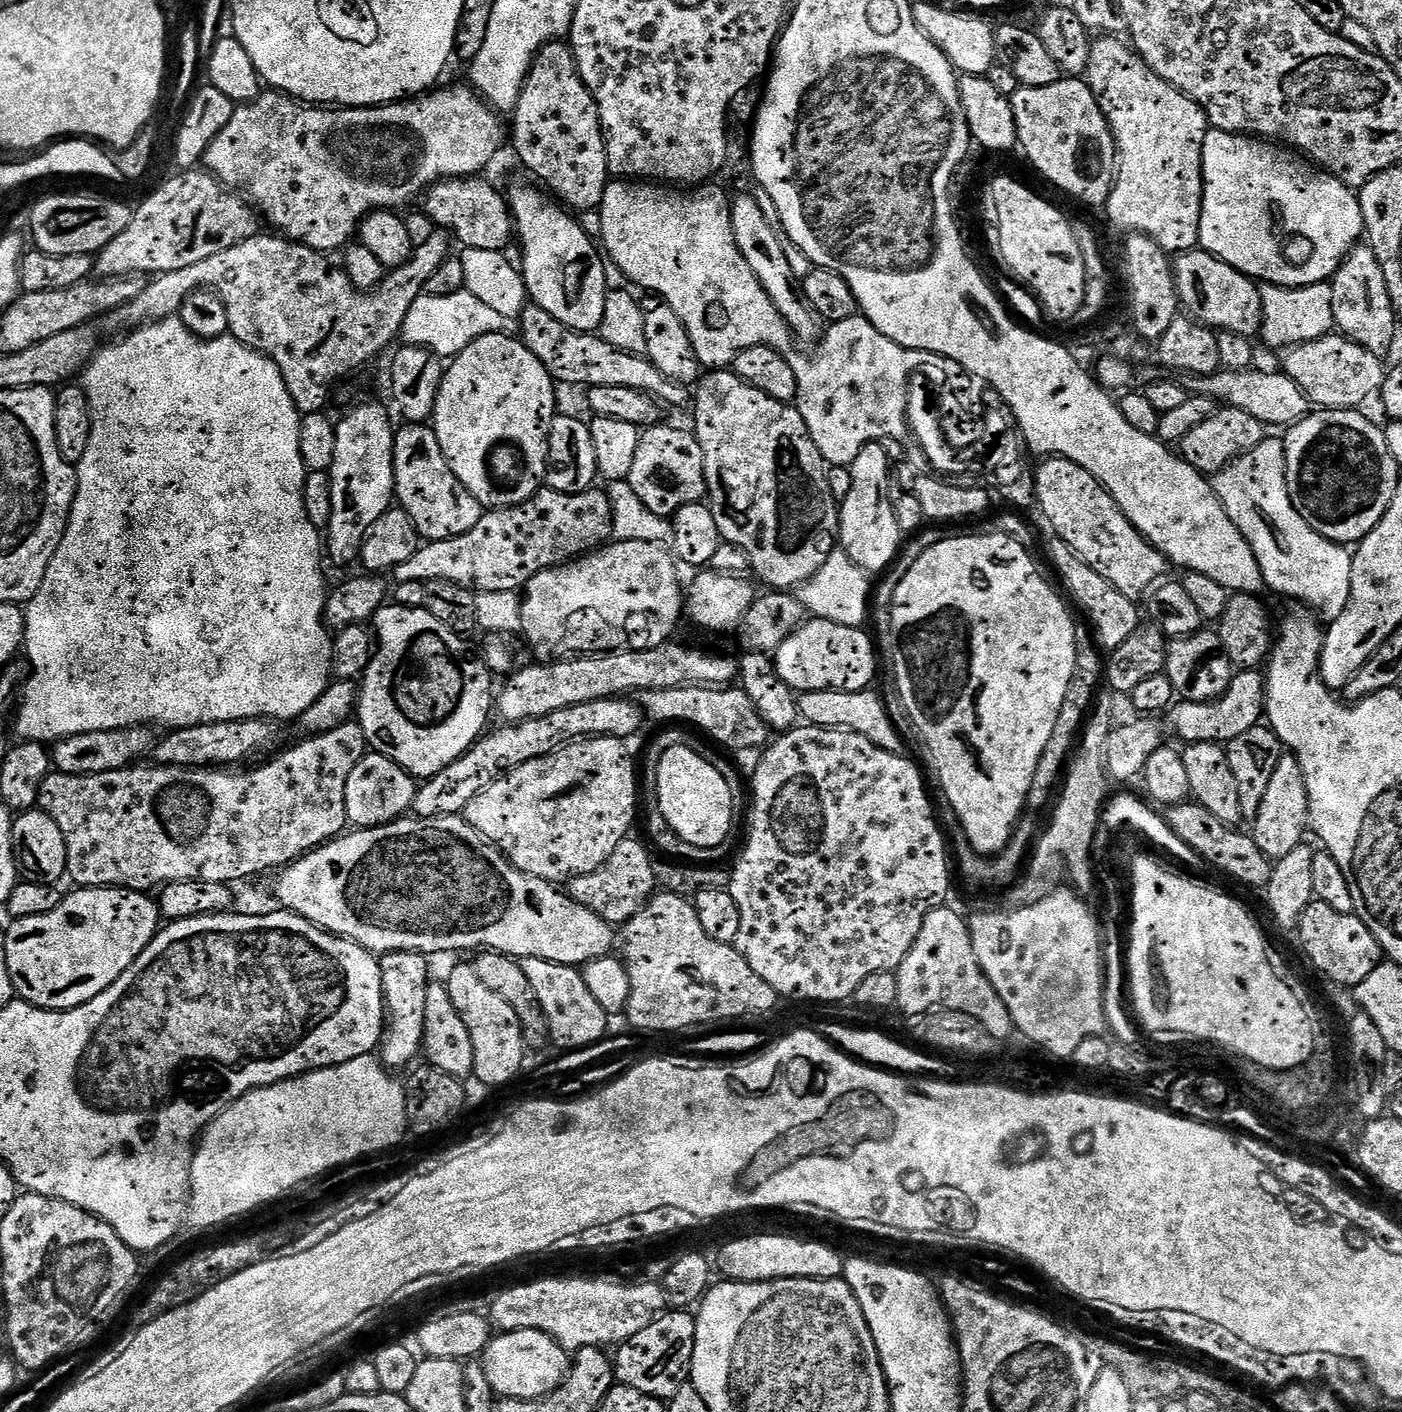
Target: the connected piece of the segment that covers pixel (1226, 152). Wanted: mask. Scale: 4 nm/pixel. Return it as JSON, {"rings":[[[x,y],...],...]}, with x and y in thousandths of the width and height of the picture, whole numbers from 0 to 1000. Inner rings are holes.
{"rings":[[[862,90],[859,98],[859,142],[857,143],[857,154],[856,155],[855,175],[858,178],[862,178],[864,181],[868,181],[872,186],[880,188],[880,191],[893,196],[897,200],[910,201],[913,204],[931,204],[935,201],[944,201],[949,199],[951,193],[956,190],[956,186],[961,182],[961,178],[971,172],[972,167],[973,158],[971,157],[969,138],[965,134],[960,132],[956,127],[951,126],[947,122],[939,120],[932,113],[928,112],[924,107],[919,106],[912,101],[883,93],[872,93],[870,91]]]}

